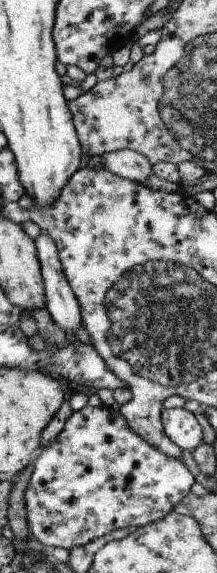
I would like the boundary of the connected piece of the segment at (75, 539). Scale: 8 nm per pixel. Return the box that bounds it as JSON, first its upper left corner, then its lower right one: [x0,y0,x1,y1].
[25,405,195,550]

